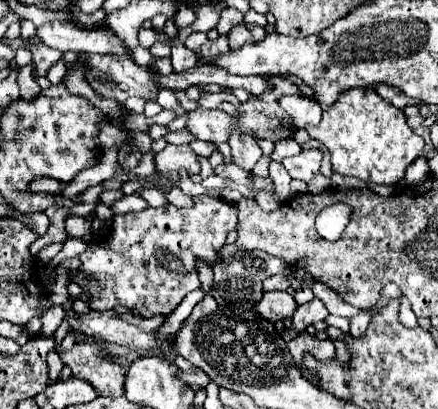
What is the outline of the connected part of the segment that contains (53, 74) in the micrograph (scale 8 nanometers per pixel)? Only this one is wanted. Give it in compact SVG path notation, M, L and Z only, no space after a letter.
M59 61L50 68L47 73L47 79L51 82L52 85L57 85L62 80L66 70L67 68L65 63L63 61Z

